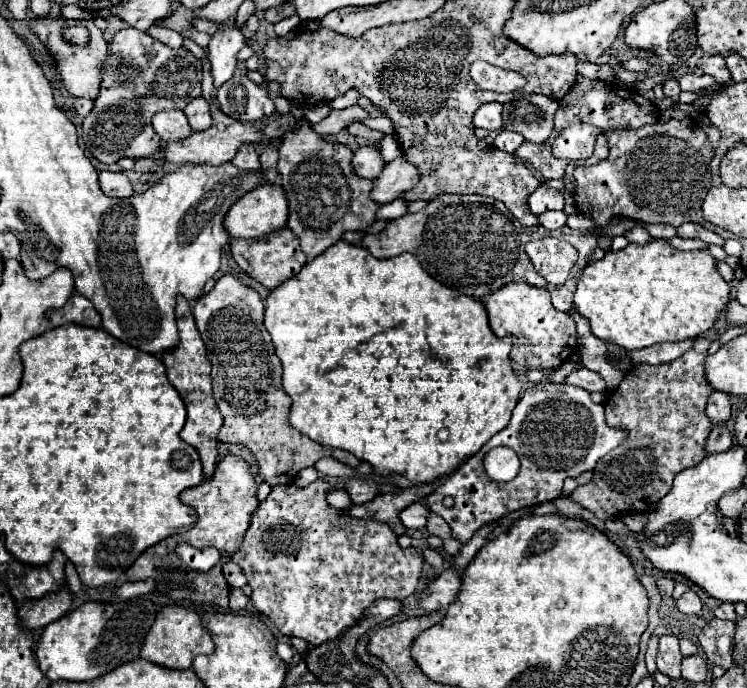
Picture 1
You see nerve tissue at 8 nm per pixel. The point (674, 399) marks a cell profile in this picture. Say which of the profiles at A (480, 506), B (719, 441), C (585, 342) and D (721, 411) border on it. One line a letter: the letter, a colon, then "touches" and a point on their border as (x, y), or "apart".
A: touches (615, 427)
B: touches (707, 438)
C: touches (618, 385)
D: touches (705, 407)

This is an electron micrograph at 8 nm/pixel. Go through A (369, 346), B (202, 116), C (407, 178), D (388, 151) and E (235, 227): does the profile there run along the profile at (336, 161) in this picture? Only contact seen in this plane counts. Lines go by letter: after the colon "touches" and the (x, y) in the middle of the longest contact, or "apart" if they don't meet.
A: touches (326, 249)
B: apart
C: touches (372, 197)
D: apart
E: touches (287, 202)

